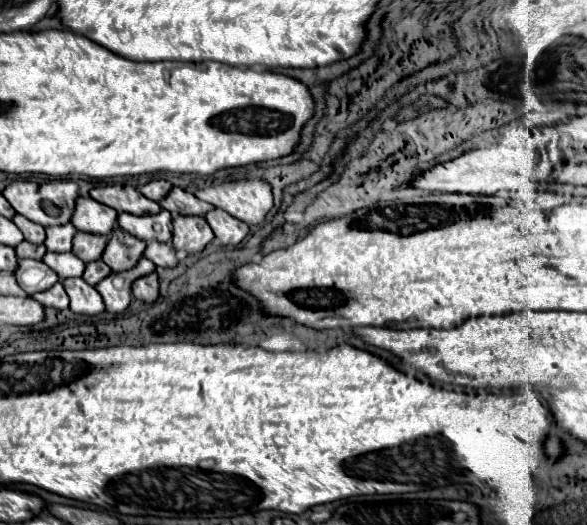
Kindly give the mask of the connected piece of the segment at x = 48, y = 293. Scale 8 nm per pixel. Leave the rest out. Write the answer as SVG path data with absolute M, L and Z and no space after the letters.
M57 282L53 288L45 290L45 292L37 292L31 296L33 300L37 300L39 304L47 306L47 308L59 308L59 310L65 310L69 306L69 298L61 286L61 282Z

